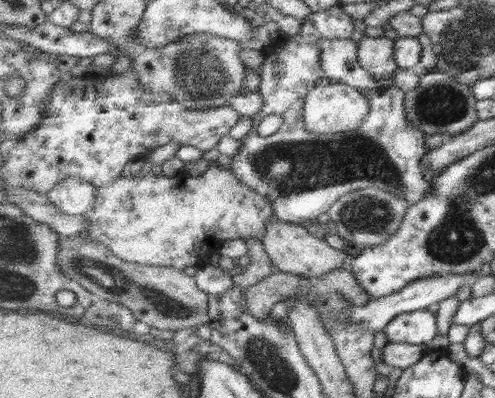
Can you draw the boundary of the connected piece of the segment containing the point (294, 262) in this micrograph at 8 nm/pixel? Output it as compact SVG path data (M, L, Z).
M274 220L274 222L268 224L266 227L266 233L263 235L261 241L276 270L312 279L313 277L333 273L341 267L345 267L346 269L351 268L351 257L347 253L347 248L339 251L333 248L333 246L329 246L324 238L317 238L317 236L310 234L309 230L303 226L291 222Z

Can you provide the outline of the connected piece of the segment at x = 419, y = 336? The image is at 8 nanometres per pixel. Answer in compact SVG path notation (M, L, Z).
M423 309L397 315L383 330L389 342L425 344L438 332L438 320L434 309Z

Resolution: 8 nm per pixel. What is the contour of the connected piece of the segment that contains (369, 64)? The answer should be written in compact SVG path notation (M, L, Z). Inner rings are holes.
M385 36L379 38L363 37L358 43L358 59L375 79L393 79L399 66L395 54L395 41Z

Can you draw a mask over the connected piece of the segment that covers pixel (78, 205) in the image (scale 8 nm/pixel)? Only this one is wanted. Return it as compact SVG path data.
M79 177L62 180L48 193L49 200L65 214L84 215L95 204L98 187Z

